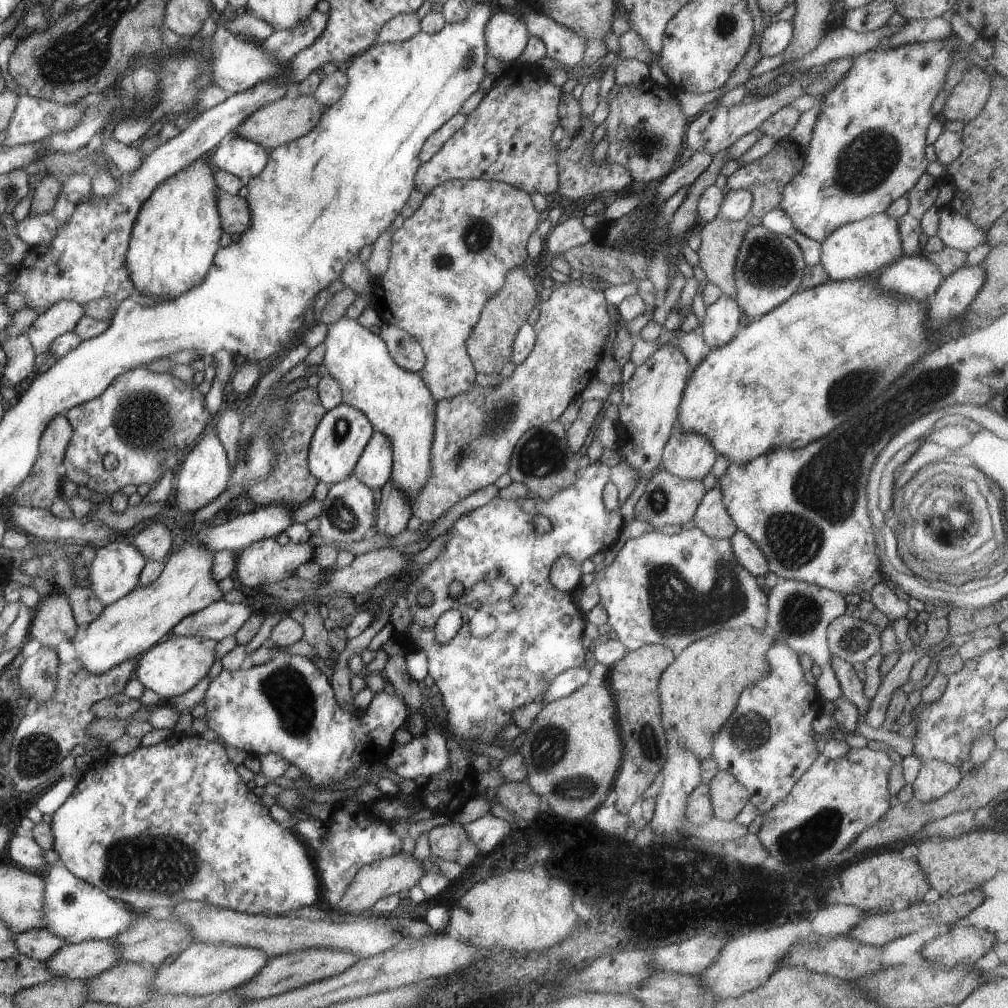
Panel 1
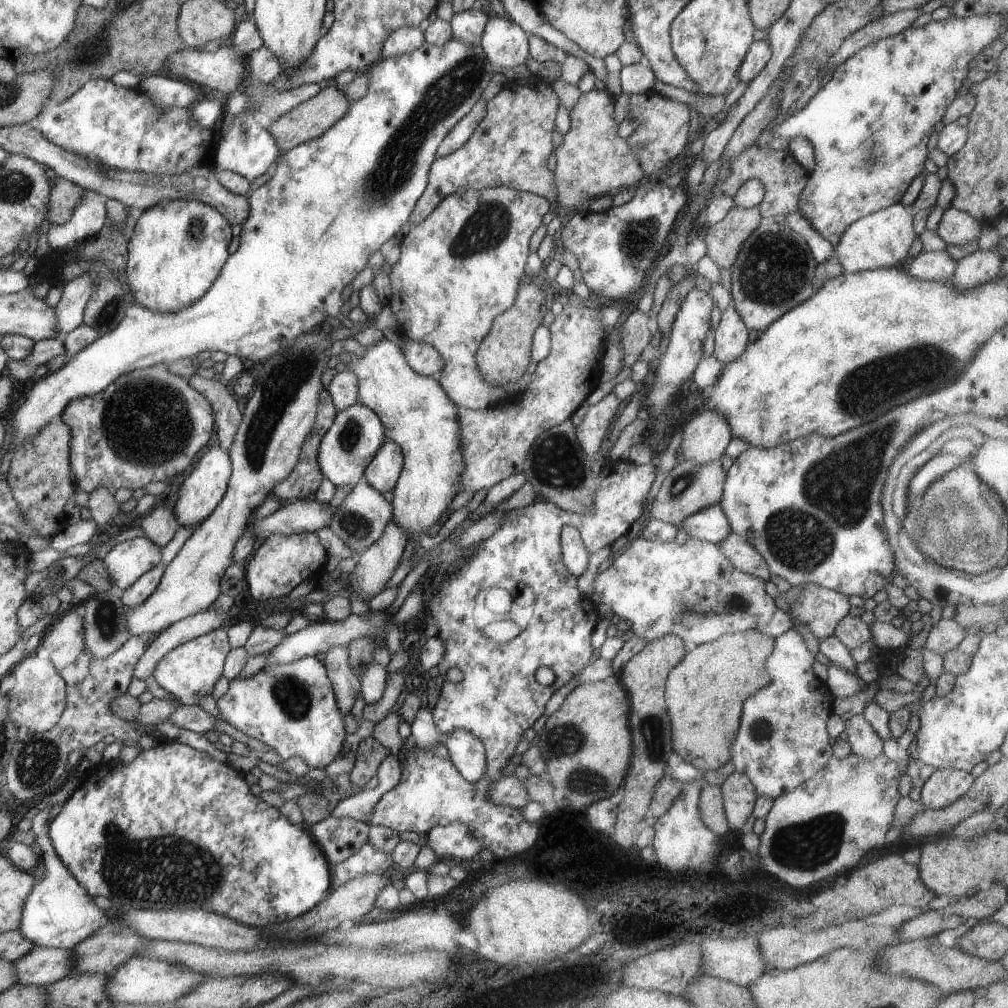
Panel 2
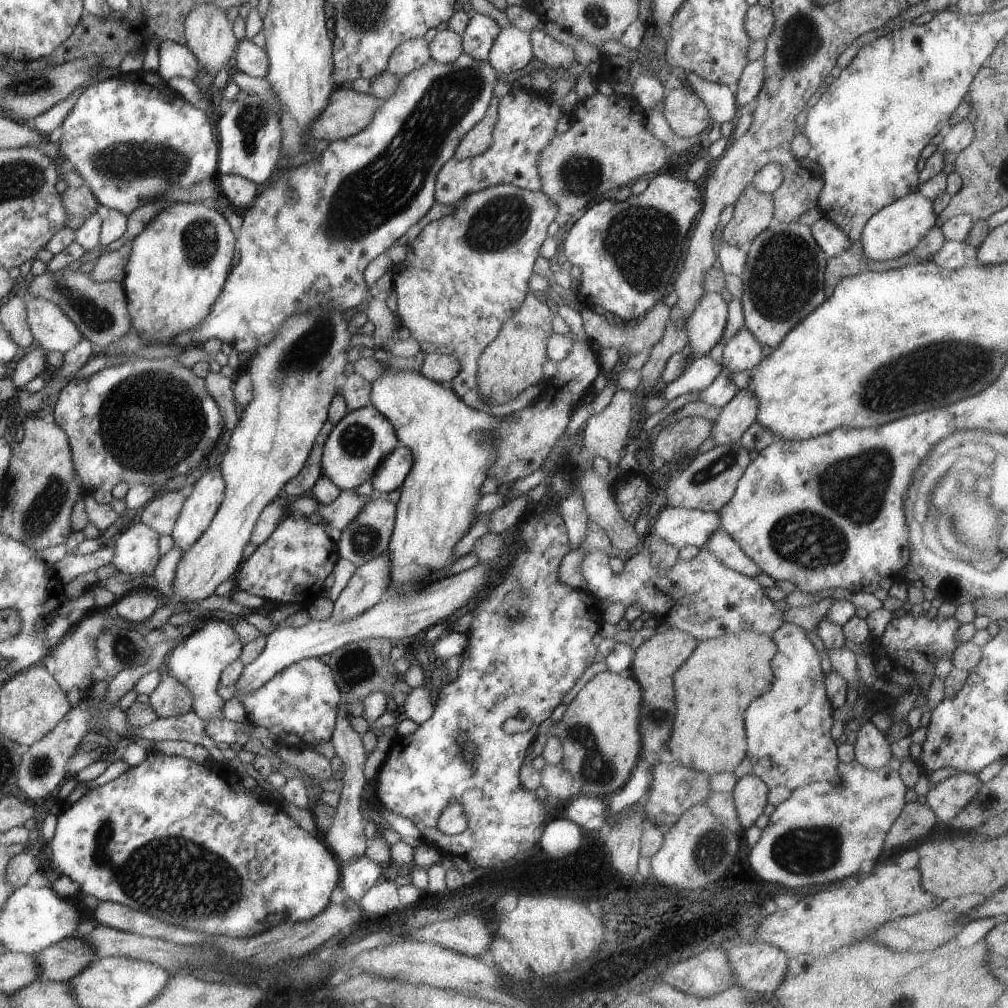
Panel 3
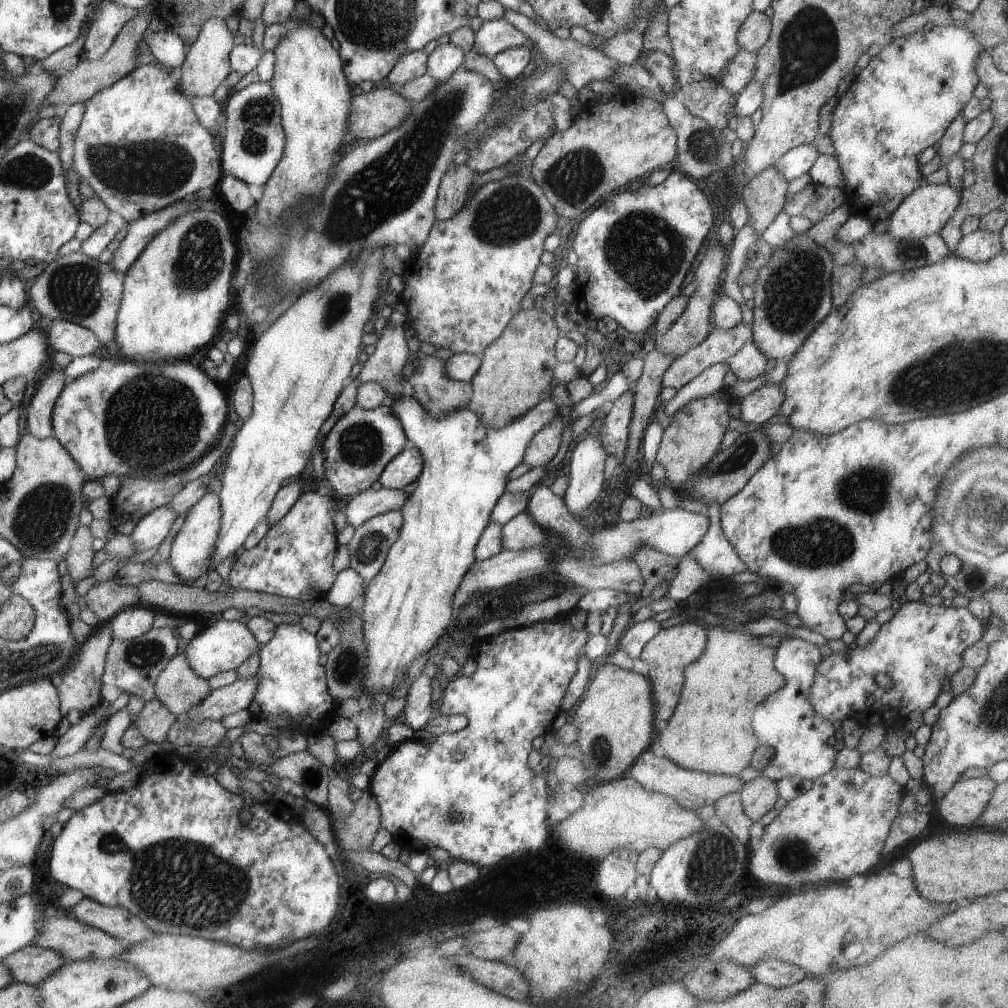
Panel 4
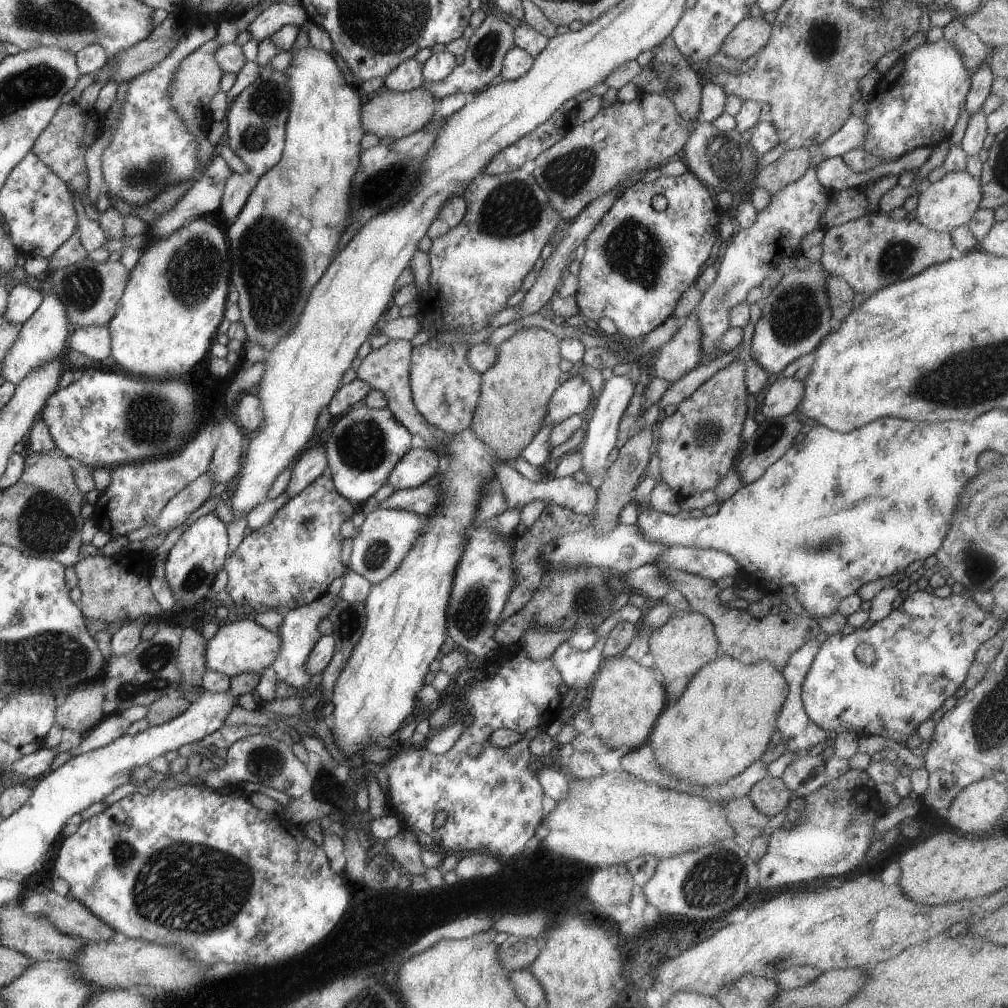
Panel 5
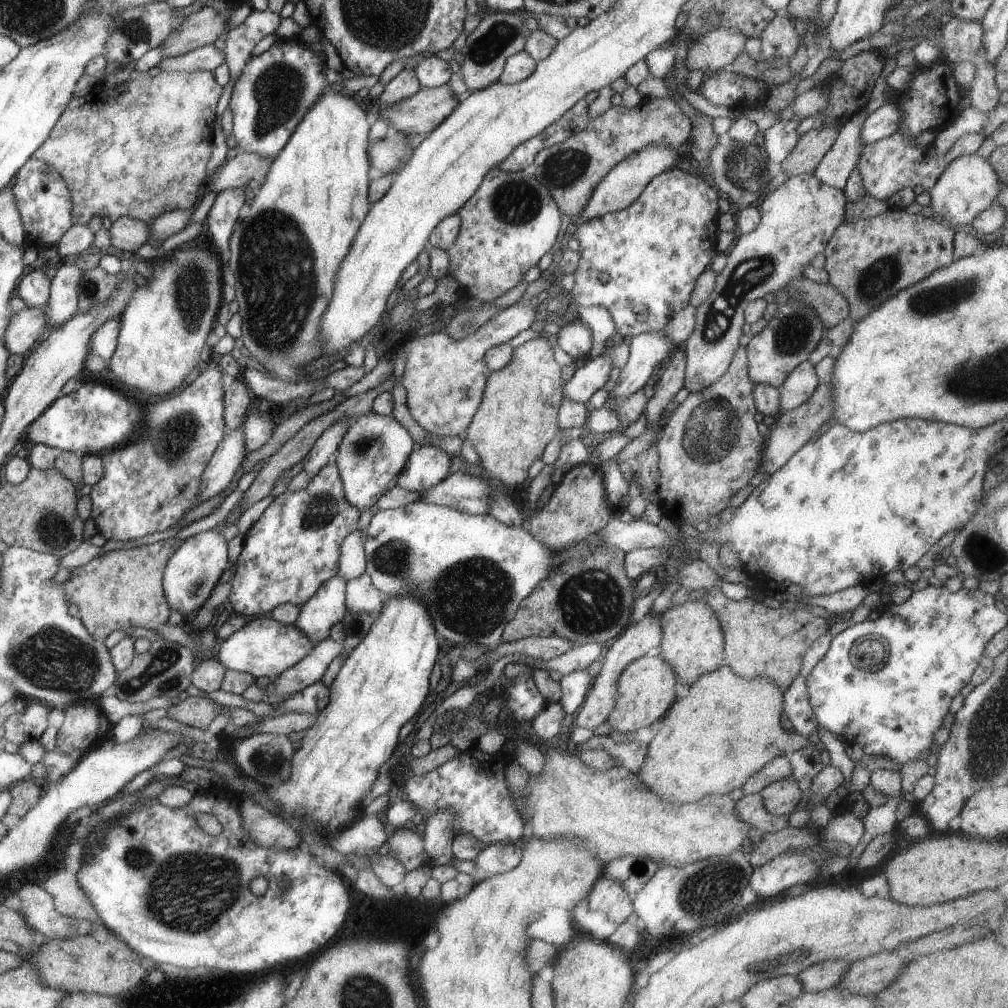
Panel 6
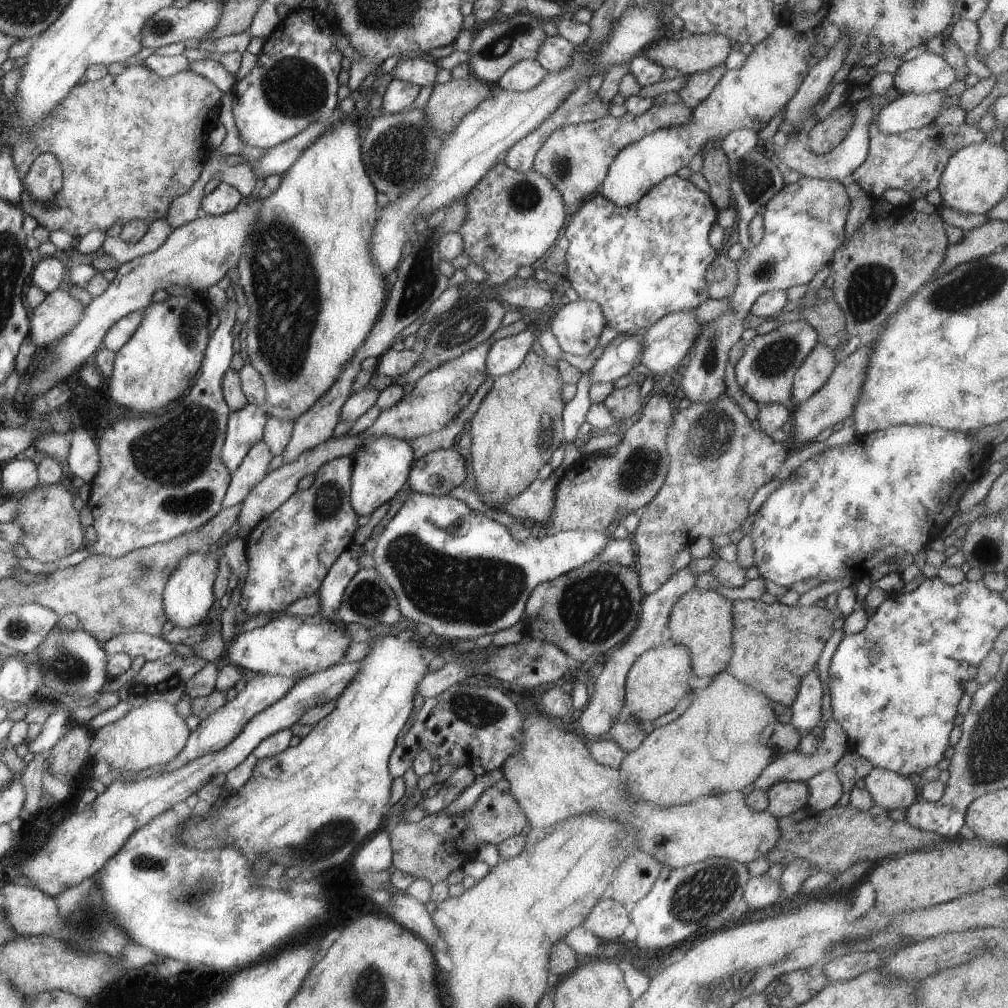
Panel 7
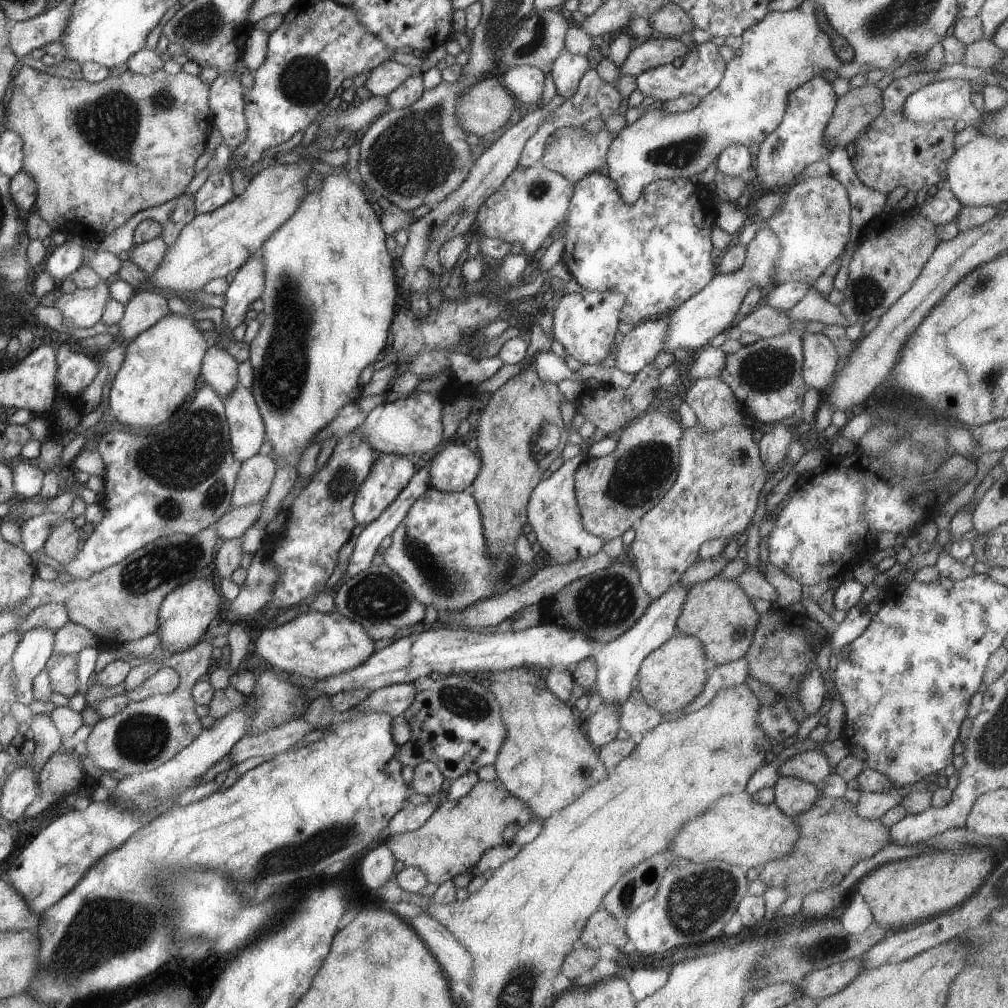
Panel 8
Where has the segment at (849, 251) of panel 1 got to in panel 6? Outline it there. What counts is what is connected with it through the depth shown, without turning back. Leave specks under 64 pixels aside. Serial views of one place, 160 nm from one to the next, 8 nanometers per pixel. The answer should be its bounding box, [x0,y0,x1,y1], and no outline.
[929,153,1002,226]

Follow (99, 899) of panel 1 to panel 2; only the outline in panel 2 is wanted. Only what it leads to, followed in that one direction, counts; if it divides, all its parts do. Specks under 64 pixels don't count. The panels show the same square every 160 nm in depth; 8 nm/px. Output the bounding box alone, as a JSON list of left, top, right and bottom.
[18,807,106,951]

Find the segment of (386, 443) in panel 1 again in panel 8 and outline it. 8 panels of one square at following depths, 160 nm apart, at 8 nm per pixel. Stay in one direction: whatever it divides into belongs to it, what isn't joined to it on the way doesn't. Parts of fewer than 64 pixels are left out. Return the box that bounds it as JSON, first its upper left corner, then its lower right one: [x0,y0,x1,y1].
[430,444,481,493]

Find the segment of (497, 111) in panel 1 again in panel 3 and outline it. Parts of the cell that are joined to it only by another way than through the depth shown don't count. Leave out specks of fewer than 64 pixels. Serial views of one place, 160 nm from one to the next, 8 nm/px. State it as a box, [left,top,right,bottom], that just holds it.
[435,89,562,204]

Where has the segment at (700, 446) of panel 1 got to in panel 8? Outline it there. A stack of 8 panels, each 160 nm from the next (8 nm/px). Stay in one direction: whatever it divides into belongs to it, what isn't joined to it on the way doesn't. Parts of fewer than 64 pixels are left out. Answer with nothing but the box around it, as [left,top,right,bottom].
[802,331,841,394]

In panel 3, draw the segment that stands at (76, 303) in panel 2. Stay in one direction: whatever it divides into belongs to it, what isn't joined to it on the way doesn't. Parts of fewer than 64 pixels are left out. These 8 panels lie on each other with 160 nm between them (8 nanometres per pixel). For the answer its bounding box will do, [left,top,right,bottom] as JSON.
[90,239,133,283]

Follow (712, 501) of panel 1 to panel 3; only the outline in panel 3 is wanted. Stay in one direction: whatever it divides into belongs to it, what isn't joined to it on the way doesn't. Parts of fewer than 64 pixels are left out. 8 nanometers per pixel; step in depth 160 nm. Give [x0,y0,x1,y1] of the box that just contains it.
[649,506,721,549]

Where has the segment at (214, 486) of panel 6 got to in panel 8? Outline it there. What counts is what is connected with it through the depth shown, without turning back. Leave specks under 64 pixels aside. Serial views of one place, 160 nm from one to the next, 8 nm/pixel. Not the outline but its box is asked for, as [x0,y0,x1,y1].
[224,383,265,462]

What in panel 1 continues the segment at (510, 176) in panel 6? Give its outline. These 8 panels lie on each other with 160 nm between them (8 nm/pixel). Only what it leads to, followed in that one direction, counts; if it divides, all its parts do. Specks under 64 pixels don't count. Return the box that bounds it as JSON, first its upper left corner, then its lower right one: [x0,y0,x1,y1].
[371,179,540,401]

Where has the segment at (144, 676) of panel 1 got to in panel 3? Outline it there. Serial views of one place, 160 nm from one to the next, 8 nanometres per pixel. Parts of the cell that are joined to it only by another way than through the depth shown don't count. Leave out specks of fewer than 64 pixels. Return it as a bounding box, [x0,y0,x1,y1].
[164,618,244,721]

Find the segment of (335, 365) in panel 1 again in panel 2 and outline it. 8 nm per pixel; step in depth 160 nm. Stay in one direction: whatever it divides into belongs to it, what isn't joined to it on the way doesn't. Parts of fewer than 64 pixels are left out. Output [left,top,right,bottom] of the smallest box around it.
[347,339,465,539]

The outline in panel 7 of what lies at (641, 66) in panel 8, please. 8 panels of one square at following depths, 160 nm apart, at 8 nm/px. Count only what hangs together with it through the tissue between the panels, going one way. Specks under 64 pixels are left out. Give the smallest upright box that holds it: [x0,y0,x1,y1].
[642,33,734,76]

